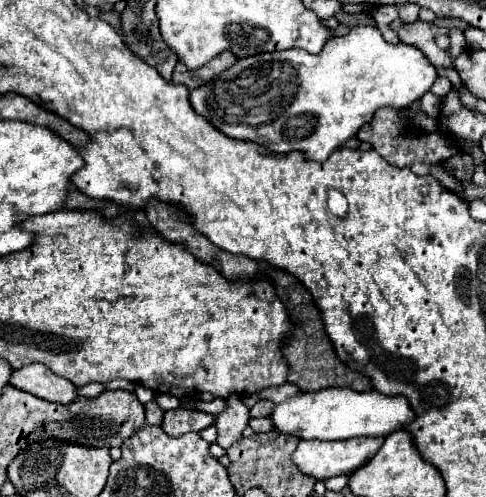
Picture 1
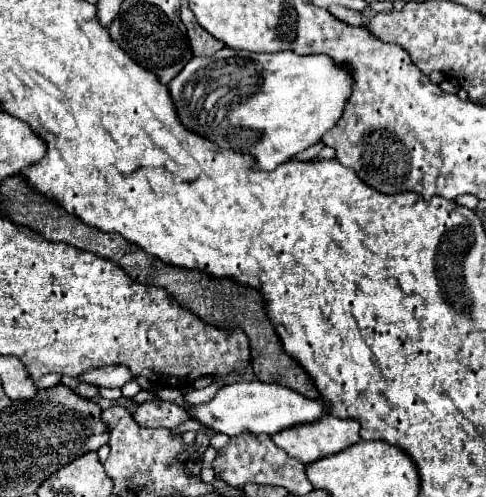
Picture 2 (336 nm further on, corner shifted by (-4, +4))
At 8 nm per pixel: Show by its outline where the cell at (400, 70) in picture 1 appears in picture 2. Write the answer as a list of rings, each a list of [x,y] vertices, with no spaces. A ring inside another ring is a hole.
[[[223,48],[211,58],[193,58],[169,82],[179,120],[195,134],[213,140],[221,148],[251,154],[259,170],[275,170],[295,154],[317,144],[323,134],[335,126],[351,96],[353,72],[349,64],[335,64],[327,54],[299,56],[295,52],[255,54],[245,50]]]

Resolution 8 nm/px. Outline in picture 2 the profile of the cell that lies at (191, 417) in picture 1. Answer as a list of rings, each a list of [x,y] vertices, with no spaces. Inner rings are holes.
[[[163,400],[139,404],[139,408],[135,410],[133,416],[139,424],[149,426],[149,428],[173,430],[179,424],[187,422],[187,412],[183,408],[179,408],[177,404],[171,404],[171,402],[163,402]]]

